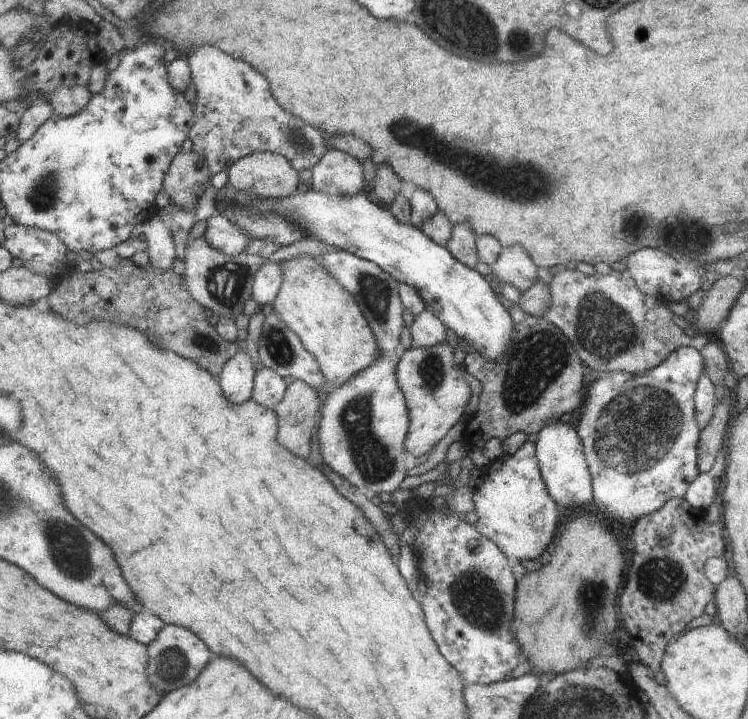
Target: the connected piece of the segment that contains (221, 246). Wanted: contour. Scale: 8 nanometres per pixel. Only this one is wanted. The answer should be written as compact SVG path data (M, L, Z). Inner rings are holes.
M215 213L206 220L206 226L206 240L214 248L230 256L243 255L253 240L246 231L221 214Z

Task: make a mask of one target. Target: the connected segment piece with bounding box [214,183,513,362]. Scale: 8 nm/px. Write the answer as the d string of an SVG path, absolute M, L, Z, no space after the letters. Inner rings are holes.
M227 183L217 190L215 210L235 208L255 217L282 217L317 241L351 252L374 262L401 283L417 289L427 309L436 313L462 345L473 348L485 360L499 360L513 338L513 320L491 292L489 284L473 270L453 258L447 247L433 242L427 234L411 223L403 224L386 206L375 204L366 192L351 195L325 193L315 188L305 194L281 199L252 197Z

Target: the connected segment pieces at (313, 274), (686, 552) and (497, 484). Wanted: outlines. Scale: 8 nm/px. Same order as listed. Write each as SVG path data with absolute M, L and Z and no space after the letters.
M317 256L281 262L285 279L273 304L275 314L301 338L305 348L317 358L329 387L343 386L353 376L377 364L377 337L353 294L345 290L317 260Z
M684 497L672 498L661 505L659 510L639 518L632 524L631 546L633 552L629 556L629 570L625 576L625 586L619 595L617 603L617 617L620 623L632 638L643 642L643 646L649 646L653 650L653 658L649 662L643 662L651 672L657 672L659 658L665 645L678 634L684 631L685 626L694 618L703 614L703 608L712 600L713 586L703 574L703 564L709 558L726 557L728 551L727 538L721 517L709 520L704 511L695 510L687 504Z
M525 441L513 454L502 454L482 468L481 486L473 489L477 532L493 541L505 556L521 560L535 560L543 550L550 550L558 531L559 508L547 494L547 489L535 460L534 443Z

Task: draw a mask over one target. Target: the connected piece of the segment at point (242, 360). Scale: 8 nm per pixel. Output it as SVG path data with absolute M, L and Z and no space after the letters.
M237 352L235 358L231 358L218 378L219 384L225 393L225 398L231 404L245 404L253 400L254 380L257 371L251 356L247 352Z

